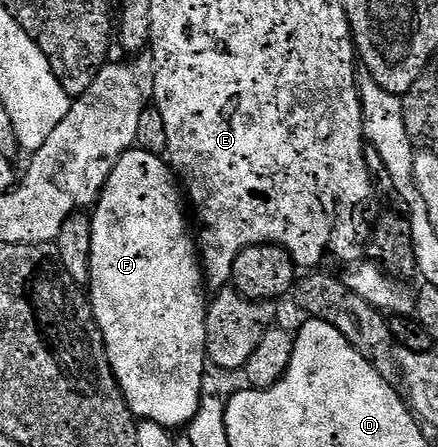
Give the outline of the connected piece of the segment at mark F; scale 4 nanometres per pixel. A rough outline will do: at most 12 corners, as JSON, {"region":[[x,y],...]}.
{"region":[[163,156],[116,161],[88,298],[135,420],[185,428],[208,295]]}

